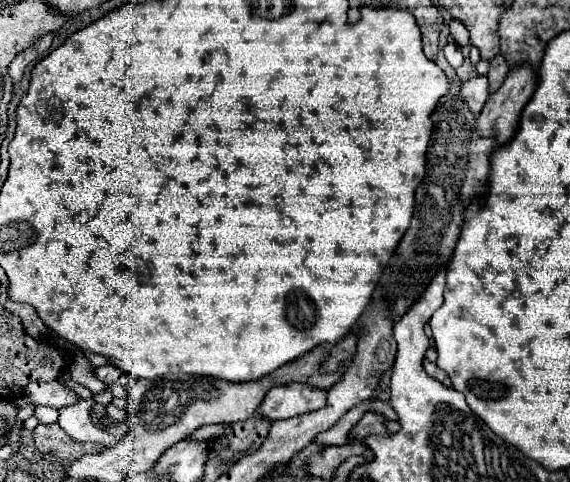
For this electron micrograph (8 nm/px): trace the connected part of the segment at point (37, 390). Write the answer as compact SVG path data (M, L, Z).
M59 380L29 383L25 387L23 398L31 400L33 404L43 404L53 408L63 408L79 402L79 396Z

